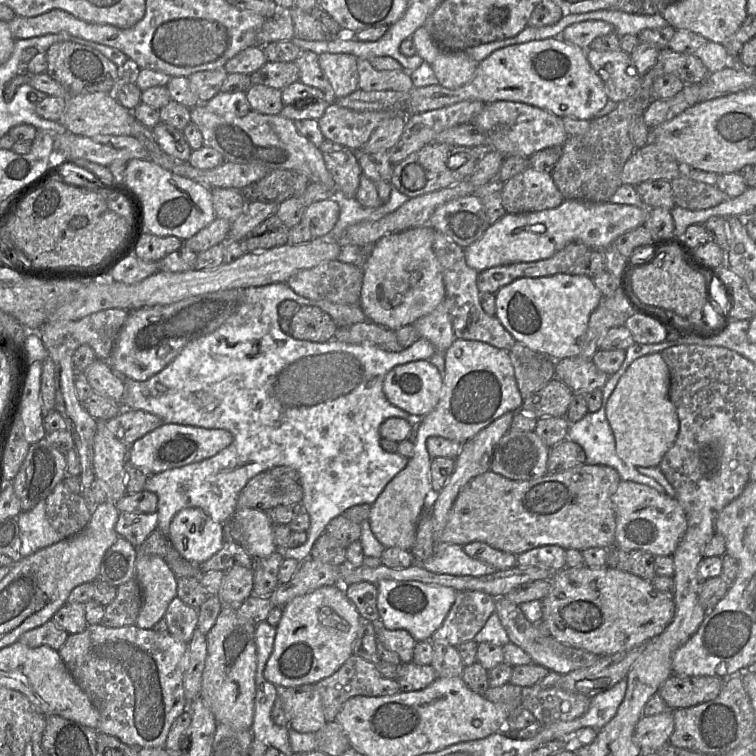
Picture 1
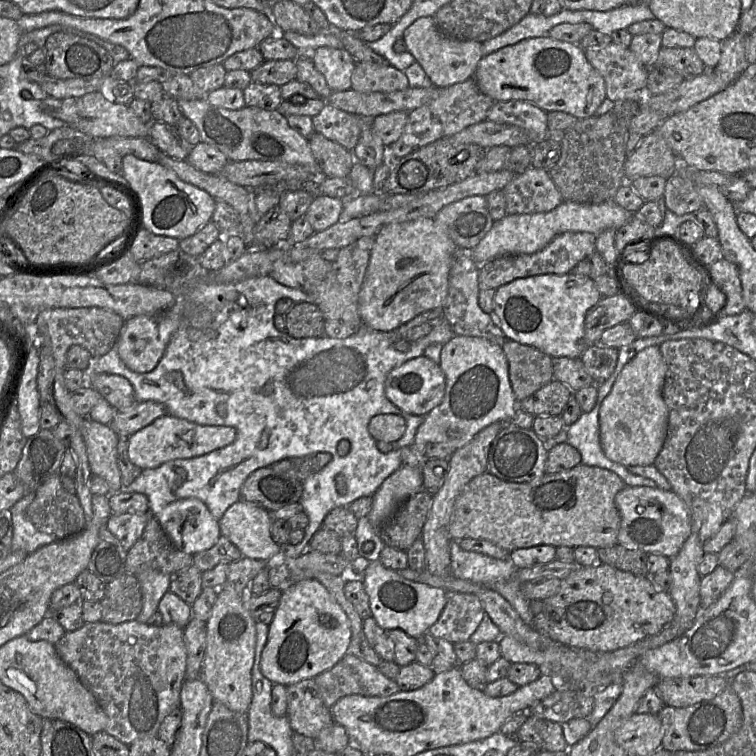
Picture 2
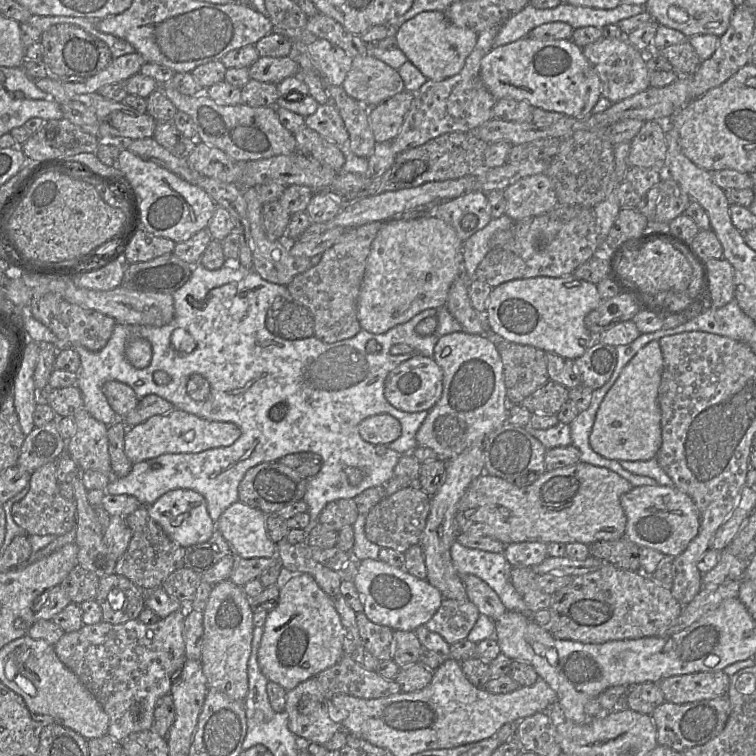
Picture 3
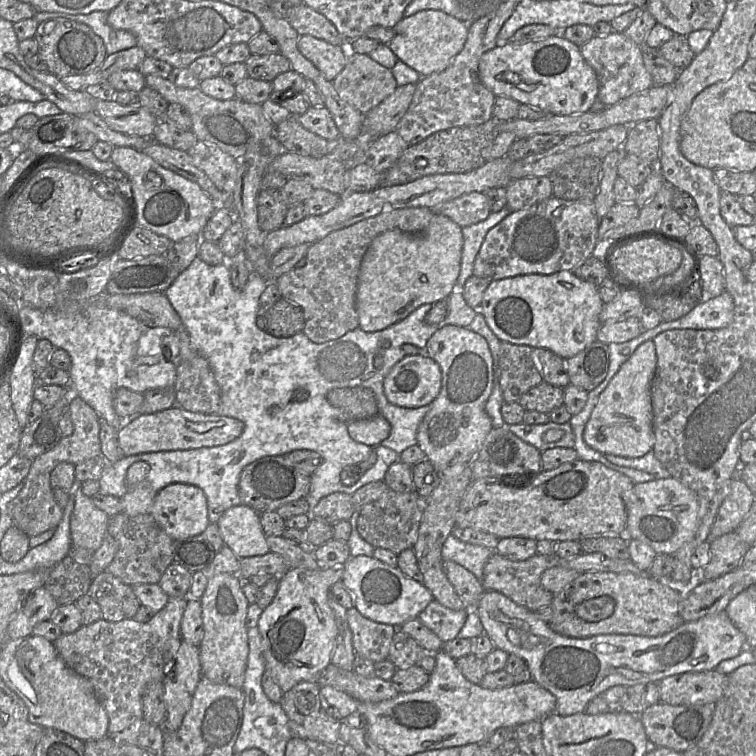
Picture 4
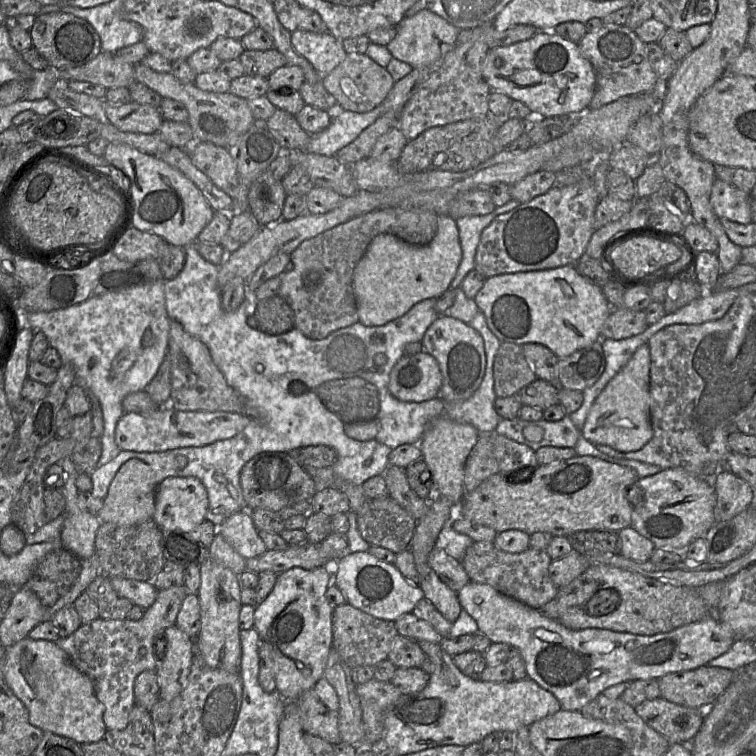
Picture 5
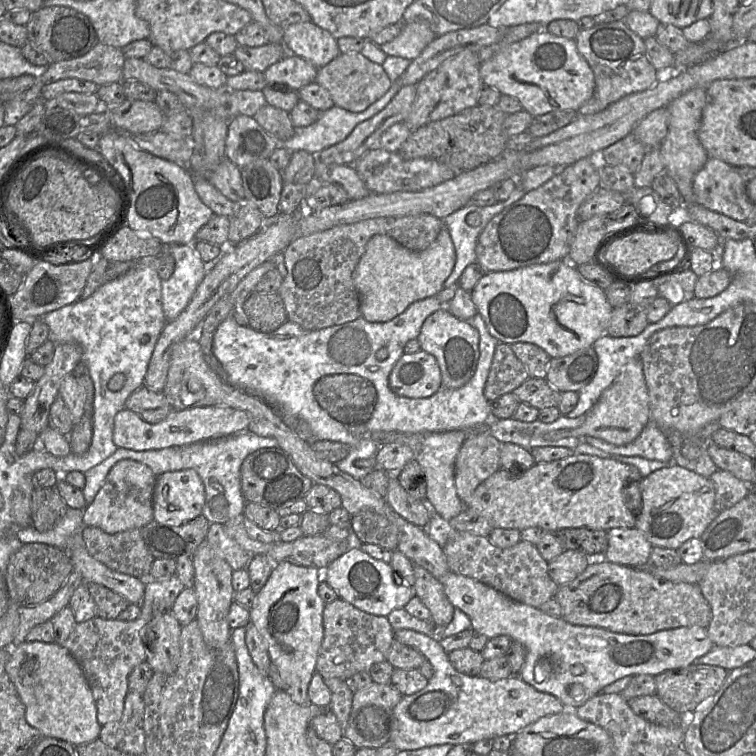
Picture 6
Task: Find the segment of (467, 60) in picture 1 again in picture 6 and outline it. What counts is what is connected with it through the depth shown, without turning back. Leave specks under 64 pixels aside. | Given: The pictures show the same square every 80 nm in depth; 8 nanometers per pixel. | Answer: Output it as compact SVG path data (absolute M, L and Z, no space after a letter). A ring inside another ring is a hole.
M424 20L402 23L400 34L390 42L380 45L389 56L413 60L431 43L437 35Z

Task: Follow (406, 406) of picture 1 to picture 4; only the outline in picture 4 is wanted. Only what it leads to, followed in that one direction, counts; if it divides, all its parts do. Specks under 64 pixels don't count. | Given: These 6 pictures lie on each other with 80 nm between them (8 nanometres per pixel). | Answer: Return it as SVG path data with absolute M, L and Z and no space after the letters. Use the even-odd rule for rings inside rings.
M406 355L384 379L387 400L404 408L430 405L440 392L442 375L439 364L429 356Z

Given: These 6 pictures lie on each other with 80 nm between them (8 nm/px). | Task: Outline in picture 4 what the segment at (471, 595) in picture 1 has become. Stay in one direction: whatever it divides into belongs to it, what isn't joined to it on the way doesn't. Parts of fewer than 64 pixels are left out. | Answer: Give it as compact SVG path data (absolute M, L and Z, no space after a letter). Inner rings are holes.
M433 600L418 615L418 619L434 632L442 642L455 639L468 617L468 609L451 610Z

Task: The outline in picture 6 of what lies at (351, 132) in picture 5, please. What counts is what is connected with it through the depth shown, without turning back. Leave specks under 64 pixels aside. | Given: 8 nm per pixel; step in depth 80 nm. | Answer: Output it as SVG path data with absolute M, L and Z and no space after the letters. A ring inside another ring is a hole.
M399 77L379 100L362 112L350 112L334 105L321 112L313 124L295 128L291 138L278 141L278 147L285 147L290 152L304 150L317 156L322 150L345 140L359 123L383 110L401 87Z

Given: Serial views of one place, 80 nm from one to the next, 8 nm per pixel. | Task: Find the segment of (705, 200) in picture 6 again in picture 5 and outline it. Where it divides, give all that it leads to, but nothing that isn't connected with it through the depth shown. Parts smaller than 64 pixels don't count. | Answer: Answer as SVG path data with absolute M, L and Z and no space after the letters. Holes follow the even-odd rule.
M715 179L710 195L710 204L719 218L740 224L751 222L749 207L750 193L723 181Z

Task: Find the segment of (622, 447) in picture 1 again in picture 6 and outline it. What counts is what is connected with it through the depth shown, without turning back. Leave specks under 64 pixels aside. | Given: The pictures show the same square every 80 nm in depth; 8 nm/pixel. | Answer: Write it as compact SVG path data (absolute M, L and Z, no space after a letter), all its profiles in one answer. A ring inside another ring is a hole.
M640 358L632 359L585 414L581 438L591 436L622 446L633 442L650 422L649 394Z

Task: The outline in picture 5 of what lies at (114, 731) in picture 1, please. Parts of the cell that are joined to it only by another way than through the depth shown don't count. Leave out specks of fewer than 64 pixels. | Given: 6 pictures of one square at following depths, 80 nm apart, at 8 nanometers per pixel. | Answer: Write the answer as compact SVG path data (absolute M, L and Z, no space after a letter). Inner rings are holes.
M184 586L159 590L155 602L137 621L97 618L82 624L71 635L57 640L56 643L66 652L74 666L92 681L95 695L104 705L103 720L107 730L123 730L127 727L130 712L136 704L135 679L145 670L155 671L155 640L168 627L176 625L186 594Z

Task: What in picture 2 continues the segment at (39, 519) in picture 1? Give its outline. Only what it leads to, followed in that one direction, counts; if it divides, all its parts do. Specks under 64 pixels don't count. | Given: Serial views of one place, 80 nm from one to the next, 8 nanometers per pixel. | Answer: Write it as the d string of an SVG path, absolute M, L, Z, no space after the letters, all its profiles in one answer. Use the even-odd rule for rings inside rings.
M27 492L11 508L13 538L10 551L23 551L31 554L39 548L59 540L55 535L38 531L26 514L28 506L34 499L34 492Z

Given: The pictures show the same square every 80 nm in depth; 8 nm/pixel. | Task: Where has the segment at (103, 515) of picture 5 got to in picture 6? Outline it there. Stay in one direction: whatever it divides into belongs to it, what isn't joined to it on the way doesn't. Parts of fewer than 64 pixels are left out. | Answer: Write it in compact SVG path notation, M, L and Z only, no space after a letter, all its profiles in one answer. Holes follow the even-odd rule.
M132 459L117 462L109 471L94 500L84 509L83 525L97 527L109 534L141 528L153 520L153 492L156 477L150 467Z

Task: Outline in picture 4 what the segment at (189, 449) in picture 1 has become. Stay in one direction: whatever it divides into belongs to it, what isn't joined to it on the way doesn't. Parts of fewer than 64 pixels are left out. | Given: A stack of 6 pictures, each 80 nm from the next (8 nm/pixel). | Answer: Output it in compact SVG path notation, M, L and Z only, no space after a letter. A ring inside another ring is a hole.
M173 406L151 414L136 414L122 421L122 427L118 430L118 445L124 456L216 447L232 442L243 431L244 423L236 418L190 412L179 406Z

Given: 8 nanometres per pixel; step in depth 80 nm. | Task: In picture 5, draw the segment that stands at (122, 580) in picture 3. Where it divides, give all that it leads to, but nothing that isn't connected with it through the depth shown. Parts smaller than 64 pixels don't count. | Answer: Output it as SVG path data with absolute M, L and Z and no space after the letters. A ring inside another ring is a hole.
M97 576L89 583L86 593L97 604L99 618L104 620L126 619L134 604L127 598L120 596L112 587L110 577Z

